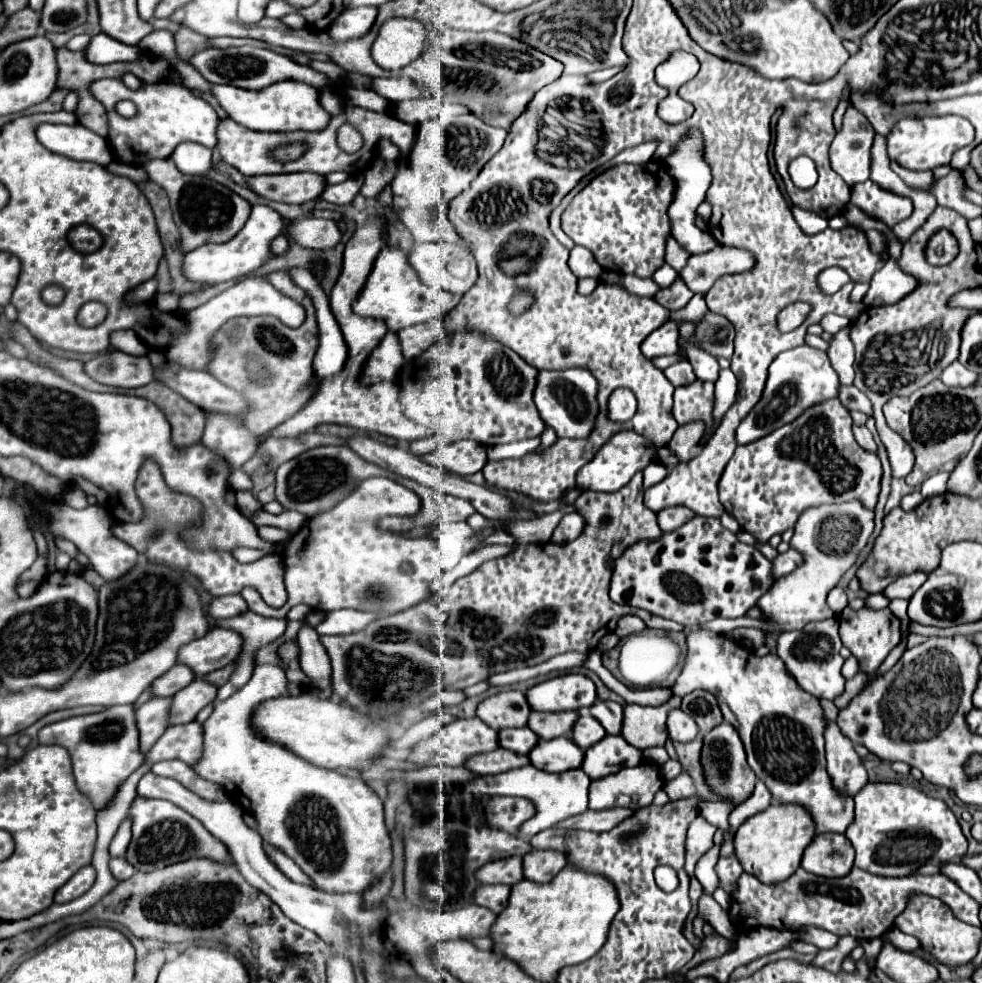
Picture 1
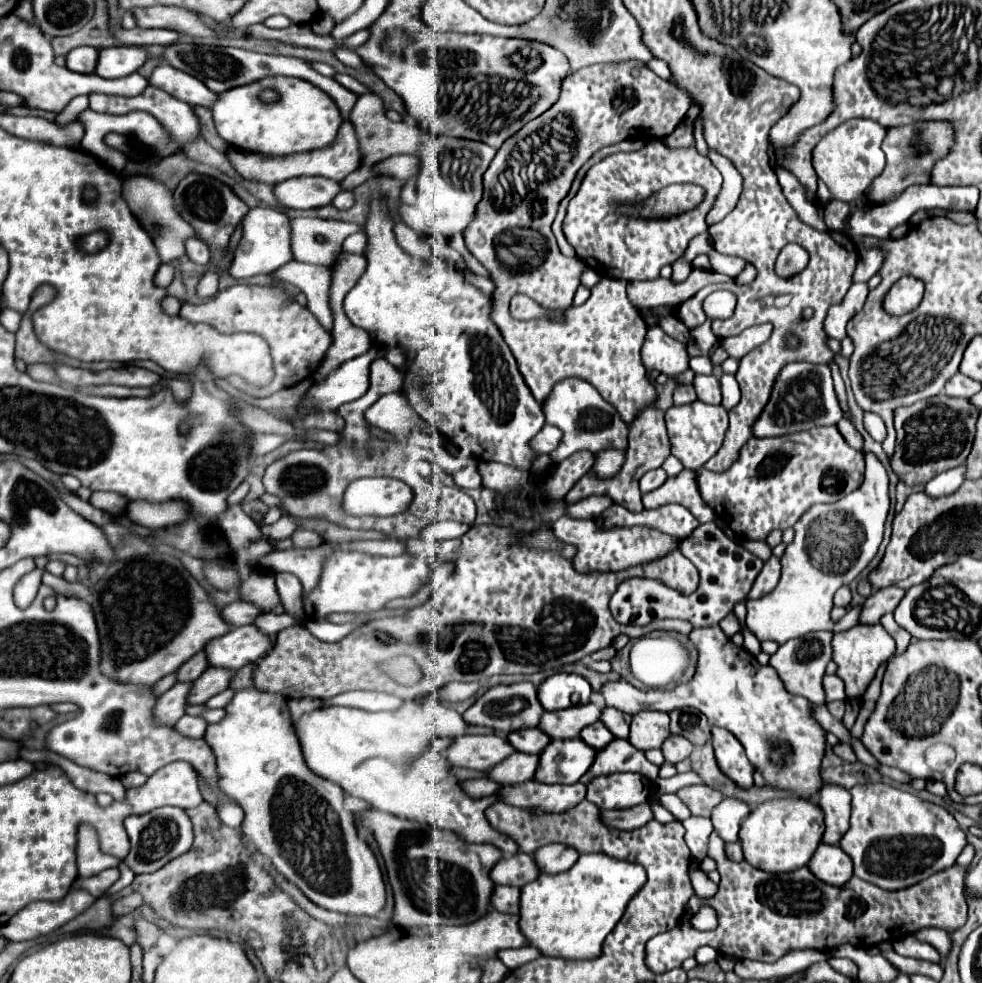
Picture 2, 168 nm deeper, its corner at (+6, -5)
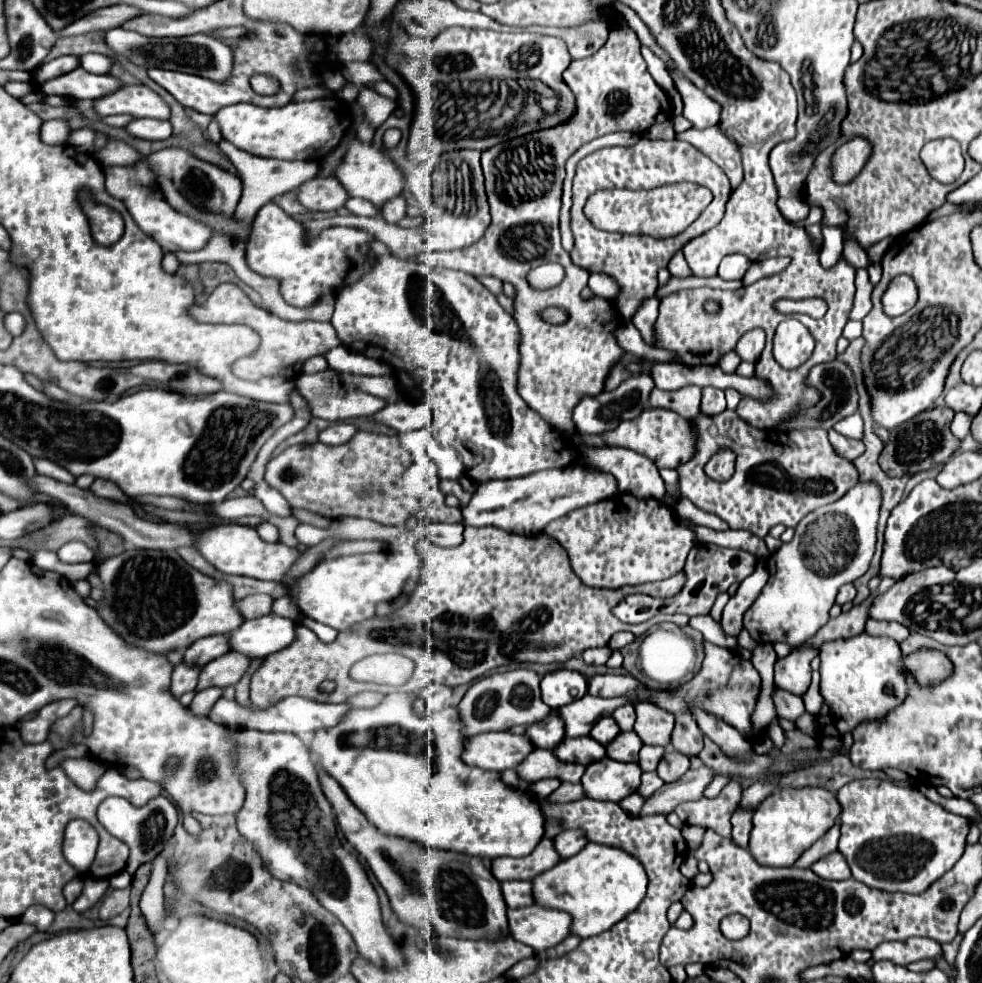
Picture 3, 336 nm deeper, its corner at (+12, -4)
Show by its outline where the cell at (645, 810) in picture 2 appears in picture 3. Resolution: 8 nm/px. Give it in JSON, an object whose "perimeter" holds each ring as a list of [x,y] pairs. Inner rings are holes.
{"perimeter":[[[698,768],[688,770],[678,782],[664,784],[660,790],[656,790],[642,806],[638,816],[650,816],[650,814],[668,814],[672,812],[680,802],[686,800],[698,800],[702,798],[704,786],[712,780],[710,768]]]}

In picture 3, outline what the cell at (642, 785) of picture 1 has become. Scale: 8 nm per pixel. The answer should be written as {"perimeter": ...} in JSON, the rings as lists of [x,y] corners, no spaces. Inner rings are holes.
{"perimeter":[[[602,758],[586,768],[582,786],[588,798],[620,802],[638,790],[640,776],[642,768],[638,764],[624,764],[612,758]]]}

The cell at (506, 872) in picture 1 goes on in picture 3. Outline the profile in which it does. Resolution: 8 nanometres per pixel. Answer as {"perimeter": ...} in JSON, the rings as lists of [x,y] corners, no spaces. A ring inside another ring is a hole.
{"perimeter":[[[542,838],[540,844],[528,856],[494,858],[490,870],[496,876],[496,880],[500,880],[500,882],[504,882],[504,880],[532,880],[538,874],[550,870],[558,862],[560,862],[560,856],[554,850],[552,840]]]}

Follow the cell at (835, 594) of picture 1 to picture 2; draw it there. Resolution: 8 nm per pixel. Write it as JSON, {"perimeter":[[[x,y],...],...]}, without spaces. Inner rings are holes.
{"perimeter":[[[840,587],[840,589],[836,591],[836,595],[834,595],[834,605],[836,605],[836,607],[848,607],[850,601],[852,601],[852,591],[850,591],[850,587]]]}

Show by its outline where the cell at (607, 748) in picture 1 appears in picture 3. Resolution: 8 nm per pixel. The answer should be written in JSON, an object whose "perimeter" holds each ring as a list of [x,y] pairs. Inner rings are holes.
{"perimeter":[[[620,732],[614,742],[606,744],[606,756],[618,762],[638,762],[640,748],[642,742],[634,732]]]}

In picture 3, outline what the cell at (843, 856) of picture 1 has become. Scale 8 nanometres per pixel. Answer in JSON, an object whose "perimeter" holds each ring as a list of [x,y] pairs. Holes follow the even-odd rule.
{"perimeter":[[[832,852],[826,858],[820,858],[810,866],[814,874],[818,874],[824,880],[848,880],[850,878],[850,868],[846,864],[846,858],[840,852]]]}

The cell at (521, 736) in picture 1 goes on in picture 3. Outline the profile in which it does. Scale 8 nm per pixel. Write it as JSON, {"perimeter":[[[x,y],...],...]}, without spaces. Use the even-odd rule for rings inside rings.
{"perimeter":[[[550,712],[542,722],[526,728],[526,738],[534,742],[534,748],[554,748],[564,738],[564,724],[556,712]]]}

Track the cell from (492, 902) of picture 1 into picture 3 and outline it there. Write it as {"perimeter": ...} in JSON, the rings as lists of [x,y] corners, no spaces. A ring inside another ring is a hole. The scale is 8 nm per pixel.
{"perimeter":[[[502,882],[502,894],[510,910],[532,904],[532,884],[530,882]]]}

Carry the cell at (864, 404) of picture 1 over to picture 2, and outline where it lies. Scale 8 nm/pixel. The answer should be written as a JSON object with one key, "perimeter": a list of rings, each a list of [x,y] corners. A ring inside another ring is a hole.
{"perimeter":[[[864,413],[864,427],[866,431],[876,439],[876,441],[884,441],[886,439],[886,427],[884,427],[884,421],[878,417],[878,415],[872,415],[872,413]]]}

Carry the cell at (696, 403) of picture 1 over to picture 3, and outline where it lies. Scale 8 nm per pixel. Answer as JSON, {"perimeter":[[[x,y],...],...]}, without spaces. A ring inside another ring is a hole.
{"perimeter":[[[729,409],[714,416],[700,412],[698,418],[690,422],[694,422],[694,430],[698,430],[698,446],[694,458],[678,466],[678,488],[682,496],[690,498],[698,508],[720,516],[734,530],[748,530],[764,538],[776,524],[794,528],[804,514],[842,498],[858,484],[860,474],[854,462],[838,456],[830,446],[826,430],[760,430],[746,424]],[[724,446],[736,452],[736,472],[728,482],[714,482],[702,468],[710,456]]]}

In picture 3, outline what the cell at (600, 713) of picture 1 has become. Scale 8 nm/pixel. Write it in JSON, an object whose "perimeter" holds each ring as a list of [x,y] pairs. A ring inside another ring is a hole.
{"perimeter":[[[632,704],[620,706],[618,710],[614,710],[612,718],[618,722],[618,726],[620,726],[622,732],[632,730],[632,726],[634,726],[634,706],[632,706]]]}

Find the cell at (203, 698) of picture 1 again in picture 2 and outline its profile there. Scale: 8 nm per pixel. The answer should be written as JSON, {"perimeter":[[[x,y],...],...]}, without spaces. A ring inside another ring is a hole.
{"perimeter":[[[208,667],[208,671],[204,671],[204,675],[200,675],[200,679],[194,681],[194,687],[188,695],[188,703],[190,705],[206,703],[212,695],[228,689],[234,675],[236,671],[230,671],[224,667]]]}

